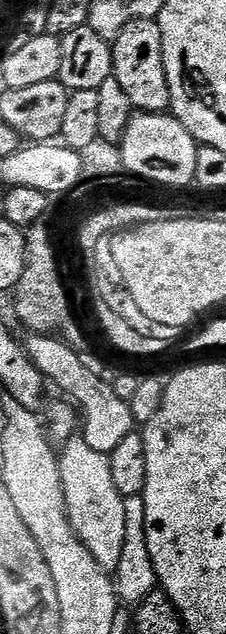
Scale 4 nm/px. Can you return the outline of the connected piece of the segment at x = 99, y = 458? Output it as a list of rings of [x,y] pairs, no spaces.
[[[73,440],[63,447],[60,459],[60,479],[68,509],[68,519],[74,532],[90,548],[90,556],[106,572],[115,572],[126,537],[126,513],[123,496],[114,488],[109,455],[94,452],[83,440]]]

